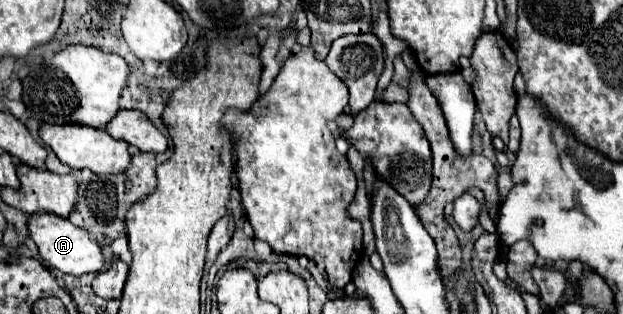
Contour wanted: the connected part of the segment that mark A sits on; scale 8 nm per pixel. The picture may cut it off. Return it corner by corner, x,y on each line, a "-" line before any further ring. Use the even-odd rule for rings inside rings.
38,212
38,216
28,218
28,228
30,228
32,240
40,250
40,256
56,270
72,276
82,276
88,272
98,274
104,268
104,254
98,242
94,242
84,228
74,226
68,218
58,218
58,216

